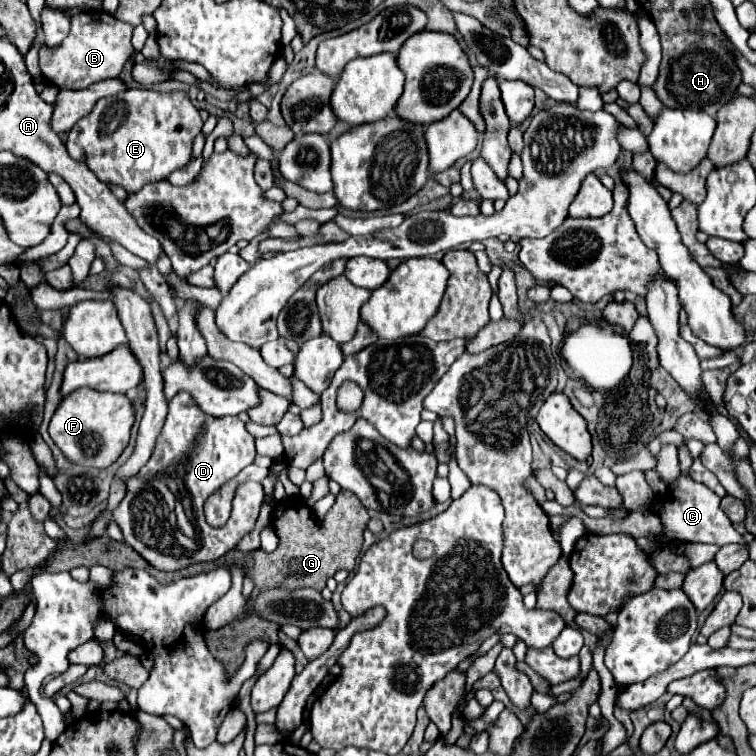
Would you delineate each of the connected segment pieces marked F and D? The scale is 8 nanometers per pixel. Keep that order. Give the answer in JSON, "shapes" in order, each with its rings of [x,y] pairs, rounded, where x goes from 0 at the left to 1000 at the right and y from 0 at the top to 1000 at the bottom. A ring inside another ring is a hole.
{"shapes":[[[[104,513],[86,524],[75,537],[65,558],[65,574],[91,611],[118,619],[142,619],[168,593],[176,556],[173,532],[163,521]]],[[[237,519],[224,529],[224,548],[202,603],[192,619],[168,638],[168,653],[149,675],[149,688],[160,698],[165,717],[216,757],[231,757],[263,743],[284,743],[303,728],[311,728],[340,690],[348,643],[321,640],[321,646],[311,651],[308,680],[292,698],[282,698],[271,690],[269,667],[284,648],[329,616],[337,608],[335,603],[335,577],[313,550],[274,550],[247,519]]]]}

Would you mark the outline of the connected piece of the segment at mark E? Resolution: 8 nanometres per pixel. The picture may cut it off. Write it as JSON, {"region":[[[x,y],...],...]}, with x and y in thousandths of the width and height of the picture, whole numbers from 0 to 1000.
{"region":[[[173,116],[157,130],[131,132],[123,148],[91,175],[89,201],[118,220],[134,241],[149,241],[168,254],[187,251],[194,241],[221,235],[253,212],[255,183],[269,159],[245,122],[208,122]]]}

